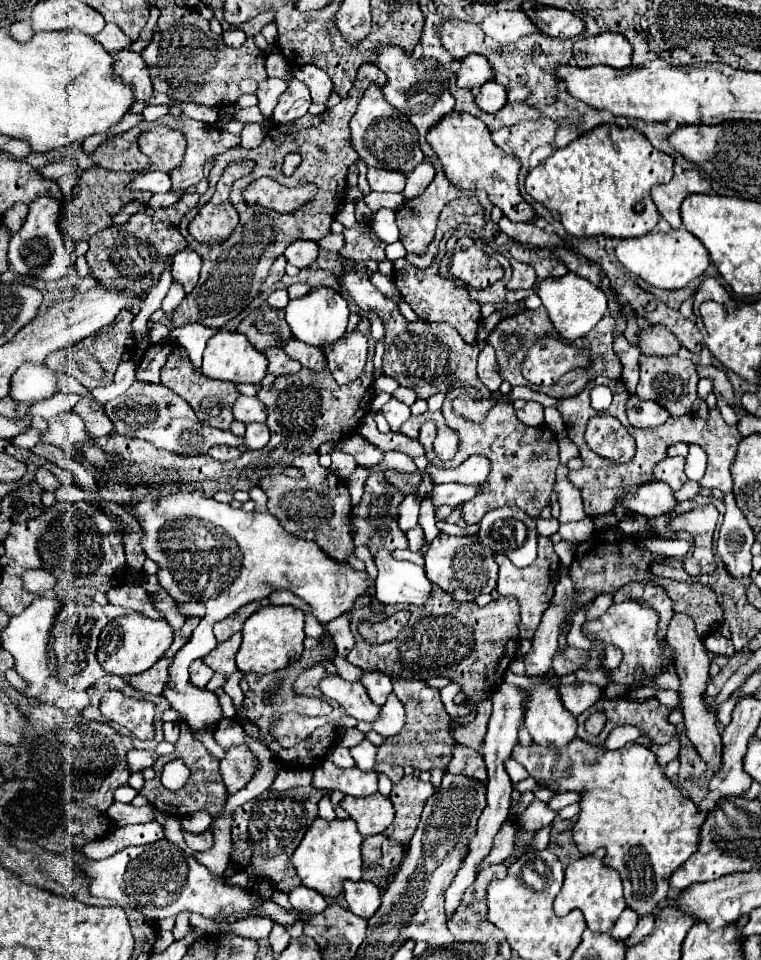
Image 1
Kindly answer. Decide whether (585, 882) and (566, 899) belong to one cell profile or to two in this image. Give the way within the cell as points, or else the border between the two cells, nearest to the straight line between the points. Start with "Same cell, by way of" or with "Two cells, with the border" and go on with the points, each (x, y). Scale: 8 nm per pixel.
Same cell, by way of (574, 888)

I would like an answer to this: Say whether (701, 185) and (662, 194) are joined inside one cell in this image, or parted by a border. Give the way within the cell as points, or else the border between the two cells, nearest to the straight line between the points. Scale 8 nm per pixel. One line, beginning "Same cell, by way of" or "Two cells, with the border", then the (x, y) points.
Same cell, by way of (681, 183)

